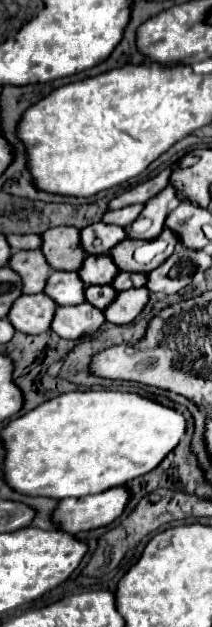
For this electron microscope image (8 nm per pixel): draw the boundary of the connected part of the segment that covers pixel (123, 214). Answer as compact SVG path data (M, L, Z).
M130 205L130 207L118 209L118 211L108 211L102 221L106 221L106 223L116 223L116 225L126 227L128 223L132 223L132 219L138 217L140 211L142 211L142 205Z

